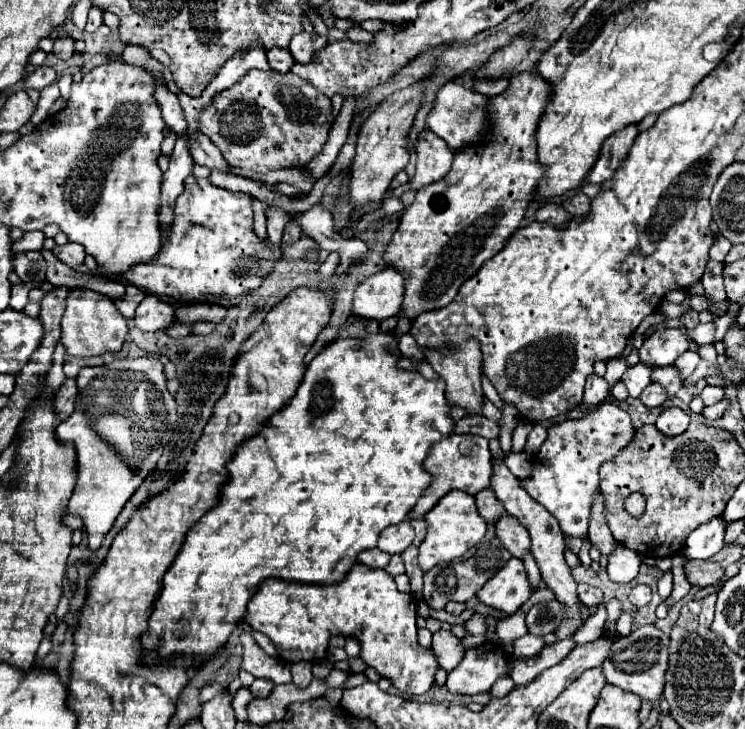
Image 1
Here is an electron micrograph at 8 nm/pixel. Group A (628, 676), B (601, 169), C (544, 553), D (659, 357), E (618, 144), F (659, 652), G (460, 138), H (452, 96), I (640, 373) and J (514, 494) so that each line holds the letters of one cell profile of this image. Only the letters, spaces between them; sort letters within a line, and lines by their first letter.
A F
B E
C J
D
G H
I

